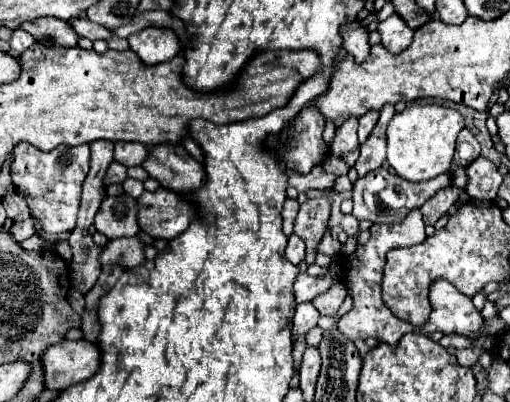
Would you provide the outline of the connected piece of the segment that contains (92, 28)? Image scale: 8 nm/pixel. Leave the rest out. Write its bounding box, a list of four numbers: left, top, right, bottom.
[69,18,115,40]

